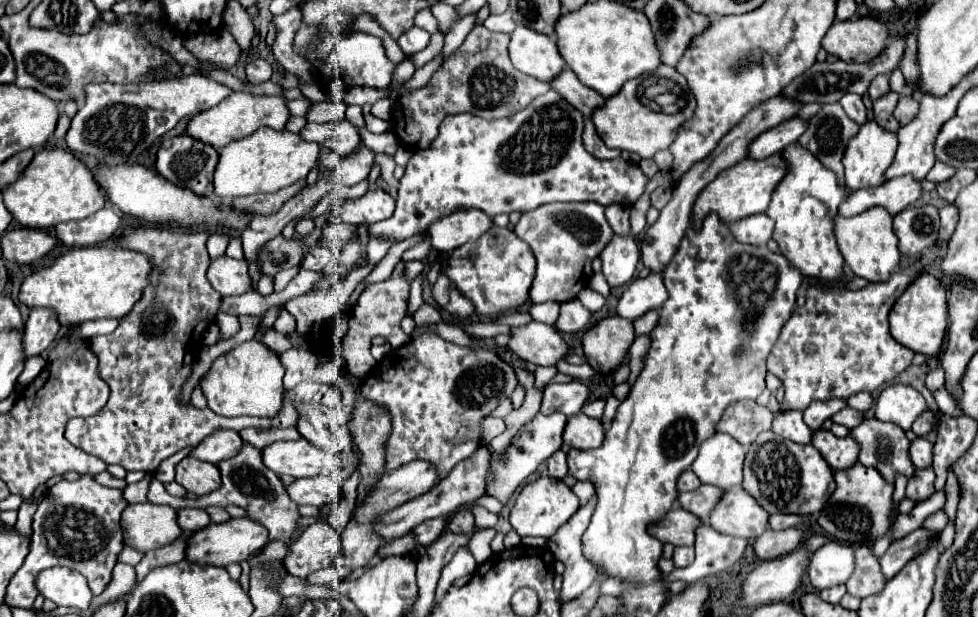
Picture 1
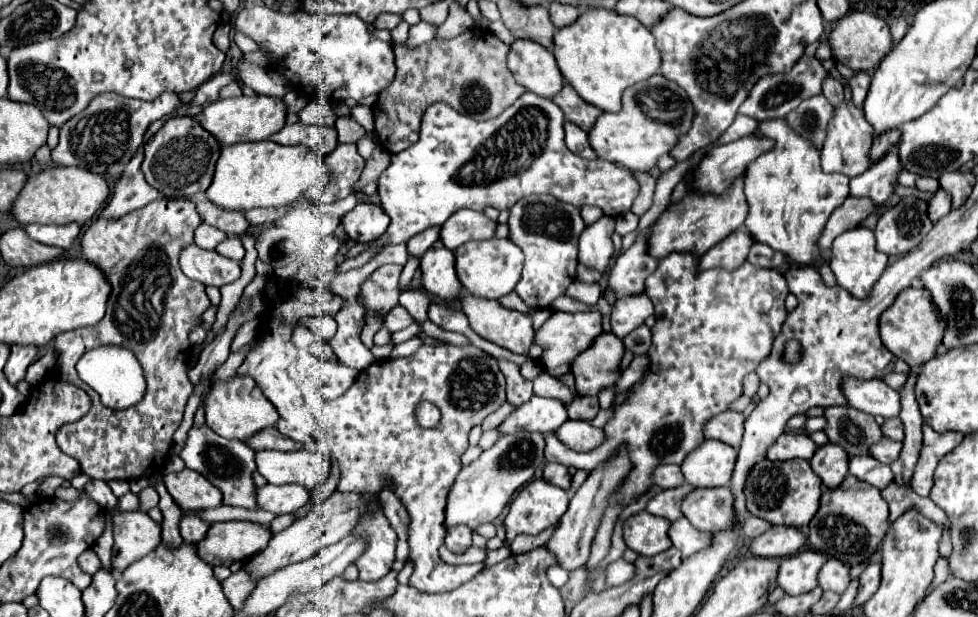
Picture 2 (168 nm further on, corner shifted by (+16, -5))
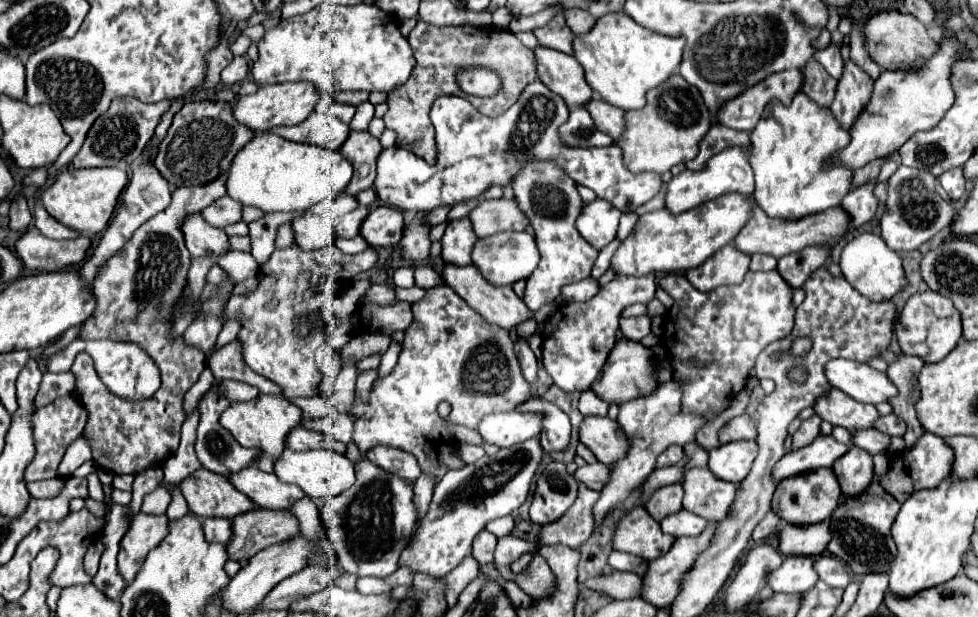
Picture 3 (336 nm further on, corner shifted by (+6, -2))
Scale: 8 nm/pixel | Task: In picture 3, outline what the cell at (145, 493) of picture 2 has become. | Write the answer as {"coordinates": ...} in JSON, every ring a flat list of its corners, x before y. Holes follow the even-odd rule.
{"coordinates":[[158,486,154,492,146,494,144,496,144,502,142,502,142,508,140,512,146,512,146,514,164,514,168,504,170,504,172,496,168,490,164,490,162,486]]}

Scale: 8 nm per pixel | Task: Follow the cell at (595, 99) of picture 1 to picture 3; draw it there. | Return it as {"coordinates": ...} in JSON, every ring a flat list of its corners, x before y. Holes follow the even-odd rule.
{"coordinates":[[600,98,590,100,590,104,586,104,586,110,590,112,594,124,598,130,606,132,610,138,618,140,626,128,626,120,624,120,624,110,618,106,612,106]]}

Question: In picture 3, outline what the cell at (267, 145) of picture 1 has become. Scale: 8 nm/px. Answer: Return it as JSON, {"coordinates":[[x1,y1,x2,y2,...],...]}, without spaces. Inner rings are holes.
{"coordinates":[[264,132,250,140,232,160,226,188,230,198,244,206,256,206,262,212,292,212,304,210,344,192,352,178,352,164,334,150,322,146,298,144]]}

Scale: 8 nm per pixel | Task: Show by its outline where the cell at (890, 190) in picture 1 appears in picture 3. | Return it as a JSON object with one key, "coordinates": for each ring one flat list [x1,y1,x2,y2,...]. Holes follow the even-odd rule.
{"coordinates":[[754,202,754,212,750,220,744,224,744,228,738,232,736,240,732,240,734,248,746,254,770,254,774,258,782,258,786,254,800,252,804,246,814,246,814,244,828,244,836,236,842,236,846,232,846,224,850,220,846,218,846,212,840,208,830,208,828,212,820,212,814,216,804,216,802,220,778,220,770,218,762,212,762,208]]}

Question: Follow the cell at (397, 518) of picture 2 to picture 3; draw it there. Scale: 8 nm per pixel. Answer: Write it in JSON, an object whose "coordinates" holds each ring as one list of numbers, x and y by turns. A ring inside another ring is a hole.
{"coordinates":[[370,448,370,452,366,452,366,456,378,464,384,466,388,472,394,472,398,476,402,476,404,480,414,482,420,476,420,468,418,468,418,460,414,460,414,456,410,456,410,452,402,452,400,448]]}

